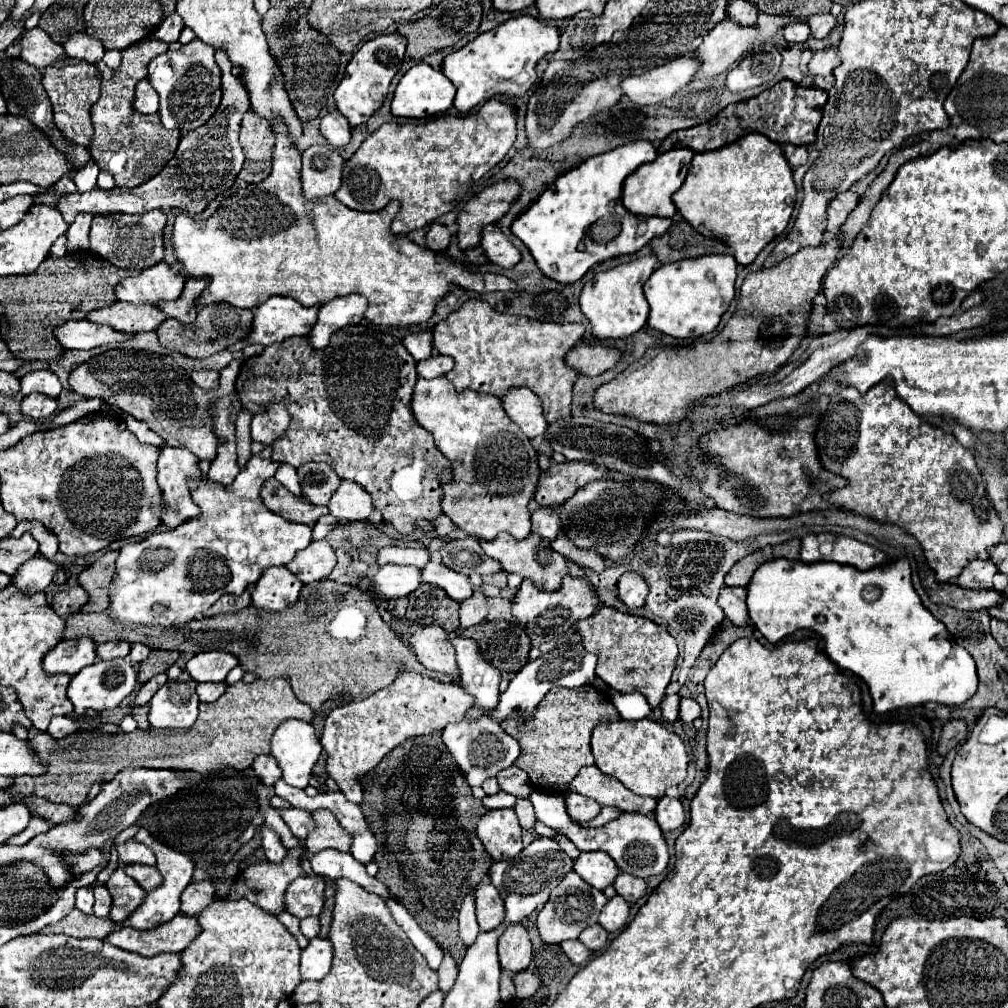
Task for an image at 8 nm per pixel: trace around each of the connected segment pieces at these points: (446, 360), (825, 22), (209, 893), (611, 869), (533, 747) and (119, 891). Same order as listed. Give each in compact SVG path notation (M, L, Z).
M437 355L437 357L431 357L431 359L425 359L425 361L419 361L417 363L417 373L425 379L433 379L433 377L439 377L439 375L445 375L453 369L453 359L451 357L443 357L443 355Z
M829 13L827 15L811 15L807 19L807 25L811 27L811 35L815 39L825 39L833 31L833 27L837 25L837 19Z
M211 879L191 883L181 897L181 913L183 915L199 915L213 899L217 897L215 885Z
M581 853L573 869L595 889L605 889L619 875L617 863L607 853Z
M593 685L579 687L579 689L563 689L553 687L545 699L539 703L535 715L527 721L507 719L501 727L519 741L521 757L515 761L519 769L523 769L533 789L547 791L547 793L565 793L567 783L579 773L583 765L593 765L593 755L589 747L589 739L593 727L605 721L619 721L619 713L615 711L613 703L605 699Z
M115 869L109 881L105 883L105 887L109 889L111 899L113 899L113 907L109 913L109 919L113 919L113 923L123 923L127 915L131 915L135 907L141 905L143 895L145 895L145 891L137 885L137 881L125 875L123 869Z

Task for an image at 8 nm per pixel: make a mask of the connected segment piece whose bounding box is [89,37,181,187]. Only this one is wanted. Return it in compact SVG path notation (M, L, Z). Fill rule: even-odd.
M147 37L135 43L133 47L127 47L123 51L123 61L121 61L121 51L111 49L105 51L103 61L99 61L97 73L101 77L101 95L97 103L91 107L91 121L93 121L93 137L89 145L89 153L99 165L99 169L109 171L115 177L117 187L137 187L151 177L155 177L175 155L177 143L179 143L179 129L165 129L159 121L159 115L143 115L135 109L131 109L131 93L135 93L135 87L141 79L147 77L147 63L155 59L157 55L165 53L169 49L167 43Z

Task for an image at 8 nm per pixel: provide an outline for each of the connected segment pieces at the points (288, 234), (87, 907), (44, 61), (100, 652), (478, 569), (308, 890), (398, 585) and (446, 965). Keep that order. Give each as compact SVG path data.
M275 123L275 159L271 175L259 185L245 185L227 199L217 213L207 221L193 221L189 215L179 213L173 225L173 247L177 259L183 263L183 271L191 277L209 275L211 283L197 299L197 307L211 303L229 303L233 307L253 309L273 295L297 299L305 307L323 305L335 297L359 293L367 297L369 307L365 319L379 327L411 327L421 325L431 319L435 305L443 299L455 285L475 293L491 291L513 291L515 283L503 275L495 273L473 273L461 261L443 257L431 249L419 247L409 241L407 235L393 235L391 221L399 211L399 201L391 201L385 209L377 213L361 213L345 207L331 197L309 201L303 197L299 167L301 155L287 135L283 123Z
M81 887L77 891L77 903L75 907L83 911L85 915L93 915L93 887Z
M39 27L25 31L21 37L21 45L23 45L21 59L35 65L37 69L43 69L47 65L53 65L65 59L63 47L53 43L51 37L45 31L41 31Z
M107 641L103 645L97 645L97 657L99 659L115 659L125 657L131 649L131 643L127 641Z
M457 537L457 539L445 539L445 545L451 551L445 557L451 557L451 569L461 575L491 575L501 571L499 563L495 563L491 557L485 555L479 541L475 537Z
M321 877L295 879L285 893L287 911L299 919L319 917L325 905L325 889L327 889L327 883Z
M383 565L373 577L377 591L387 599L397 599L413 593L421 585L421 569L405 565Z
M445 953L445 959L439 967L439 989L443 995L447 995L447 991L451 991L451 987L455 985L455 975L457 975L457 965L451 959L451 955Z

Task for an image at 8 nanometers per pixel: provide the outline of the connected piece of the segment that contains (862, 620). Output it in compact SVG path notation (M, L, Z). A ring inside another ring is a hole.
M907 557L867 571L831 561L807 565L775 559L763 563L747 587L747 611L769 643L777 643L797 629L817 631L825 639L829 659L867 683L877 713L929 701L961 705L977 691L973 657L923 607L911 585ZM865 591L875 591L879 597L867 601Z

